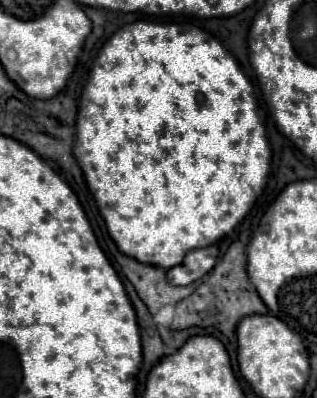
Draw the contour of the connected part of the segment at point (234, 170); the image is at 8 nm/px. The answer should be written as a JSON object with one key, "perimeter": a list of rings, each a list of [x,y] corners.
{"perimeter":[[[134,22],[122,26],[102,48],[94,66],[90,70],[88,84],[80,98],[80,108],[76,116],[76,144],[74,144],[74,158],[84,172],[86,184],[96,198],[98,210],[106,222],[108,234],[114,240],[116,248],[150,266],[158,266],[170,270],[182,262],[186,252],[194,248],[204,248],[215,244],[235,231],[240,220],[248,214],[256,198],[262,194],[268,168],[272,160],[272,149],[267,140],[267,117],[258,113],[259,103],[252,92],[252,84],[244,74],[240,65],[230,52],[222,48],[222,44],[210,36],[208,32],[200,30],[192,24],[154,24],[154,22]]]}

